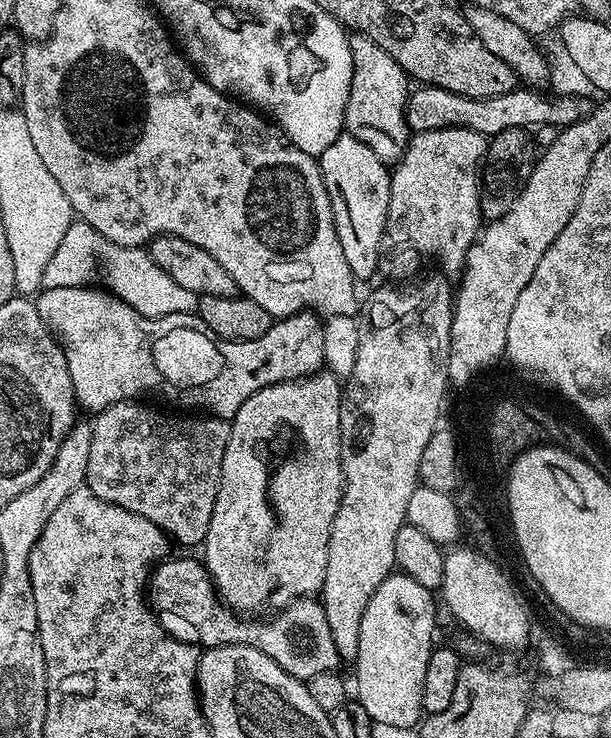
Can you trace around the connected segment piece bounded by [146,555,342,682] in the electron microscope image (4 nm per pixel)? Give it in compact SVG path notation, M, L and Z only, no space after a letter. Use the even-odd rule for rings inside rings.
M174 556L161 560L153 567L148 578L146 599L152 611L161 617L177 616L182 623L189 624L196 631L195 639L205 649L227 644L249 644L278 662L278 666L282 666L286 674L305 682L316 674L341 667L342 661L334 646L334 638L330 638L330 626L326 622L324 606L319 599L298 599L279 612L269 615L267 619L245 618L233 612L221 600L207 568L199 559Z

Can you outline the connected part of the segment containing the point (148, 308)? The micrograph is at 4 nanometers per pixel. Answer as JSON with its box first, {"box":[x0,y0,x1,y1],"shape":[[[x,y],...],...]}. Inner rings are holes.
{"box":[42,218,198,318],"shape":[[[76,218],[66,230],[66,234],[62,238],[62,242],[58,245],[58,250],[54,250],[54,254],[50,257],[50,263],[46,266],[46,274],[42,274],[42,285],[44,288],[57,288],[58,286],[70,286],[71,288],[79,288],[85,283],[84,280],[92,272],[92,263],[96,260],[96,264],[100,267],[100,272],[104,275],[104,280],[112,295],[117,296],[122,302],[126,302],[126,306],[130,306],[140,316],[146,318],[166,318],[170,314],[186,314],[187,312],[195,313],[198,308],[198,298],[190,290],[184,289],[178,282],[174,282],[174,278],[170,278],[170,274],[166,274],[164,270],[159,269],[158,264],[154,262],[154,258],[150,258],[147,247],[127,248],[126,246],[118,246],[114,242],[110,242],[106,238],[102,238],[102,234],[98,234],[98,230],[94,230],[94,226],[90,226],[85,220]]]}

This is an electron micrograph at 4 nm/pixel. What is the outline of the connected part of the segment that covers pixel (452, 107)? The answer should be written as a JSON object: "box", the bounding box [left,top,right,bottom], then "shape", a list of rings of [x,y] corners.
{"box":[404,86,590,138],"shape":[[[416,86],[408,93],[404,107],[404,118],[408,123],[409,133],[429,132],[443,128],[469,128],[486,138],[502,134],[502,130],[522,128],[555,128],[570,126],[590,111],[590,103],[584,96],[543,96],[540,90],[528,86],[518,86],[510,94],[498,94],[498,98],[466,98],[450,90],[431,86]]]}

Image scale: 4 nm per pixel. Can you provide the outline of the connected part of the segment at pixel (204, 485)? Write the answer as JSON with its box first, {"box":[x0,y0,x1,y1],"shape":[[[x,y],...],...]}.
{"box":[84,400,231,545],"shape":[[[123,400],[122,402],[114,402],[105,412],[95,413],[94,419],[91,421],[90,462],[86,466],[86,474],[84,475],[86,486],[94,494],[98,494],[98,498],[102,498],[106,502],[114,502],[126,510],[137,512],[146,518],[150,518],[150,522],[154,522],[154,526],[158,526],[164,531],[165,536],[171,538],[175,543],[177,540],[180,544],[203,545],[206,538],[206,530],[210,526],[210,514],[214,514],[214,502],[216,501],[220,475],[222,474],[222,454],[226,450],[226,442],[230,442],[231,423],[211,414],[167,416],[166,413],[159,412],[156,408],[147,408],[144,404],[147,403],[137,402],[136,400]]]}

